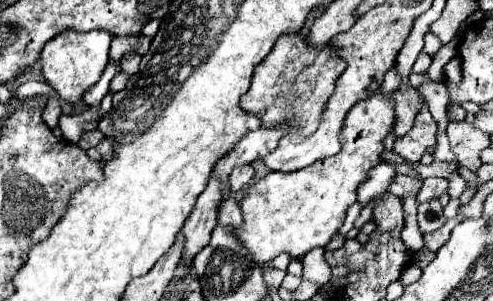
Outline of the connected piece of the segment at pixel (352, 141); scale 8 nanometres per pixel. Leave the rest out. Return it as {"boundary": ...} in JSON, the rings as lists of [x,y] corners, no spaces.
{"boundary":[[[381,89],[367,101],[357,103],[345,117],[341,129],[341,151],[325,161],[299,169],[295,173],[269,173],[245,189],[241,199],[243,225],[233,235],[253,255],[259,265],[267,265],[281,253],[301,259],[313,247],[325,247],[345,221],[347,209],[357,201],[357,187],[367,179],[371,167],[381,163],[383,139],[393,131],[393,97]]]}

